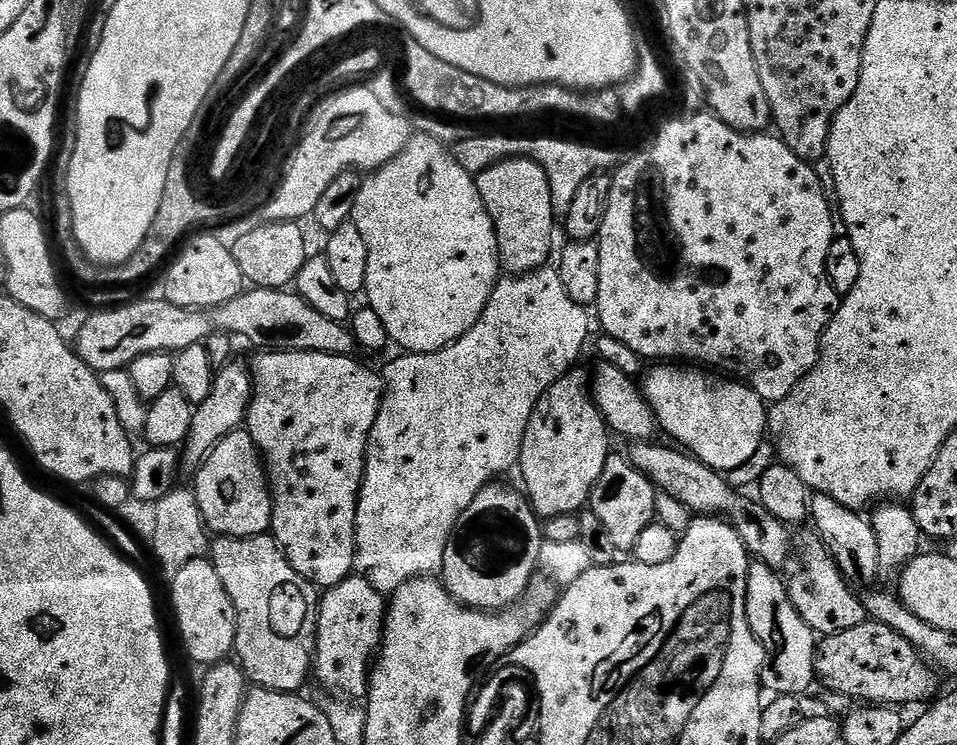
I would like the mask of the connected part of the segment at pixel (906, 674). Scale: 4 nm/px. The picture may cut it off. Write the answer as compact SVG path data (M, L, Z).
M871 618L858 626L850 626L850 630L825 636L819 641L816 679L829 688L829 693L846 696L852 702L867 702L872 706L923 705L941 691L941 677L916 648L910 646L902 634Z

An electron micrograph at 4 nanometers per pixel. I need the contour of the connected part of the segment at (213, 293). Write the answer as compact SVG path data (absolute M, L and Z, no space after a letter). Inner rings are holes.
M195 236L175 253L176 261L169 266L168 273L164 276L163 299L174 306L207 310L241 296L246 291L246 281L231 247L227 243L223 244L216 236Z

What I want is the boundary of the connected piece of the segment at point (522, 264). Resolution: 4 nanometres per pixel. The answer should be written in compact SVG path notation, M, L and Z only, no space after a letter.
M515 156L513 160L499 160L474 179L496 227L501 269L508 274L523 274L545 267L552 252L552 235L556 228L558 232L546 170L527 156Z

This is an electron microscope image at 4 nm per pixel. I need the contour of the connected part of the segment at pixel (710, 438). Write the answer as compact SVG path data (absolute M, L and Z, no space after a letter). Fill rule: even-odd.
M676 362L657 363L649 370L648 377L646 376L647 372L642 380L642 391L648 405L656 414L656 422L662 432L673 436L681 449L687 450L714 471L727 474L749 462L760 444L766 440L768 432L766 402L747 384L700 366L681 366Z

